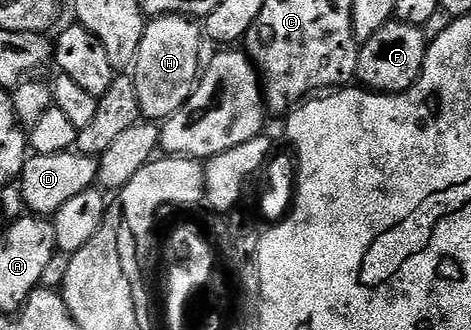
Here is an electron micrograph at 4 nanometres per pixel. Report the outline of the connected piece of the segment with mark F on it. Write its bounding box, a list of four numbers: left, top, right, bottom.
[355,21,429,95]

